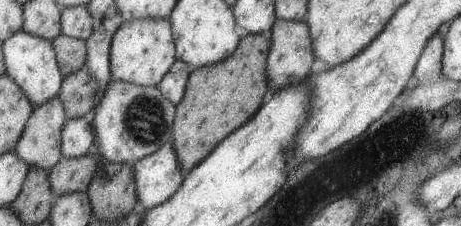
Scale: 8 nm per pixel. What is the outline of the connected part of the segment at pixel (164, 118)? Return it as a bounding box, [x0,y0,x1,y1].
[91,79,176,166]

